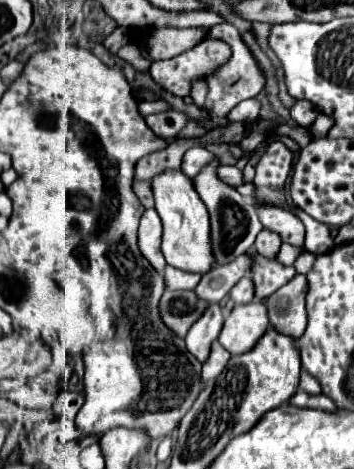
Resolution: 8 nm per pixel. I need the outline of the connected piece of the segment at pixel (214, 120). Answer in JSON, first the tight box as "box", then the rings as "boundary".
{"box":[191,23,265,129],"boundary":[[[219,23],[219,25],[209,27],[205,33],[207,33],[205,39],[221,39],[223,43],[227,43],[227,45],[231,47],[231,57],[229,57],[229,61],[225,61],[219,69],[215,69],[215,73],[211,73],[211,75],[207,75],[207,77],[203,77],[203,79],[197,79],[197,81],[191,85],[191,99],[193,99],[199,107],[203,107],[203,109],[207,109],[207,111],[211,113],[211,117],[209,117],[209,119],[203,119],[203,123],[205,123],[209,129],[213,129],[215,125],[225,125],[225,123],[227,123],[225,115],[227,115],[239,101],[256,97],[264,88],[265,77],[261,75],[261,71],[259,71],[259,67],[257,67],[253,55],[249,53],[249,49],[245,47],[245,43],[243,43],[241,37],[239,37],[239,31],[237,31],[233,25],[229,25],[229,23]]]}

